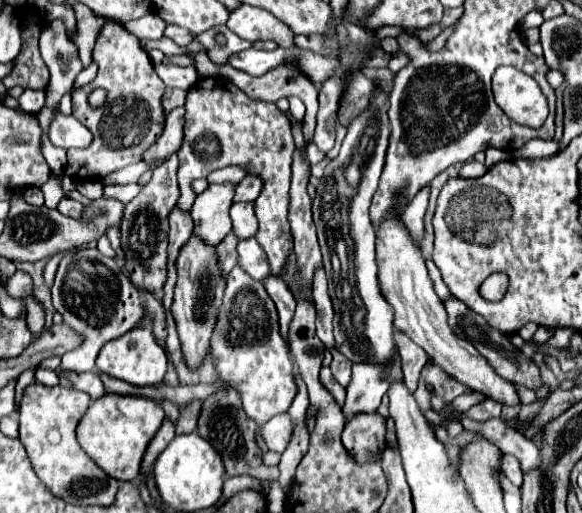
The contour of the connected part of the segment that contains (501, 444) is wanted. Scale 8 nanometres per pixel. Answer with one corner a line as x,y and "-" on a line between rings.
463,417
463,427
467,431
477,431
479,435
487,437
491,443
495,443
505,455
517,457
521,463
521,471
539,471
539,449
519,431
511,431
503,419
489,419
485,423
475,423
473,419

